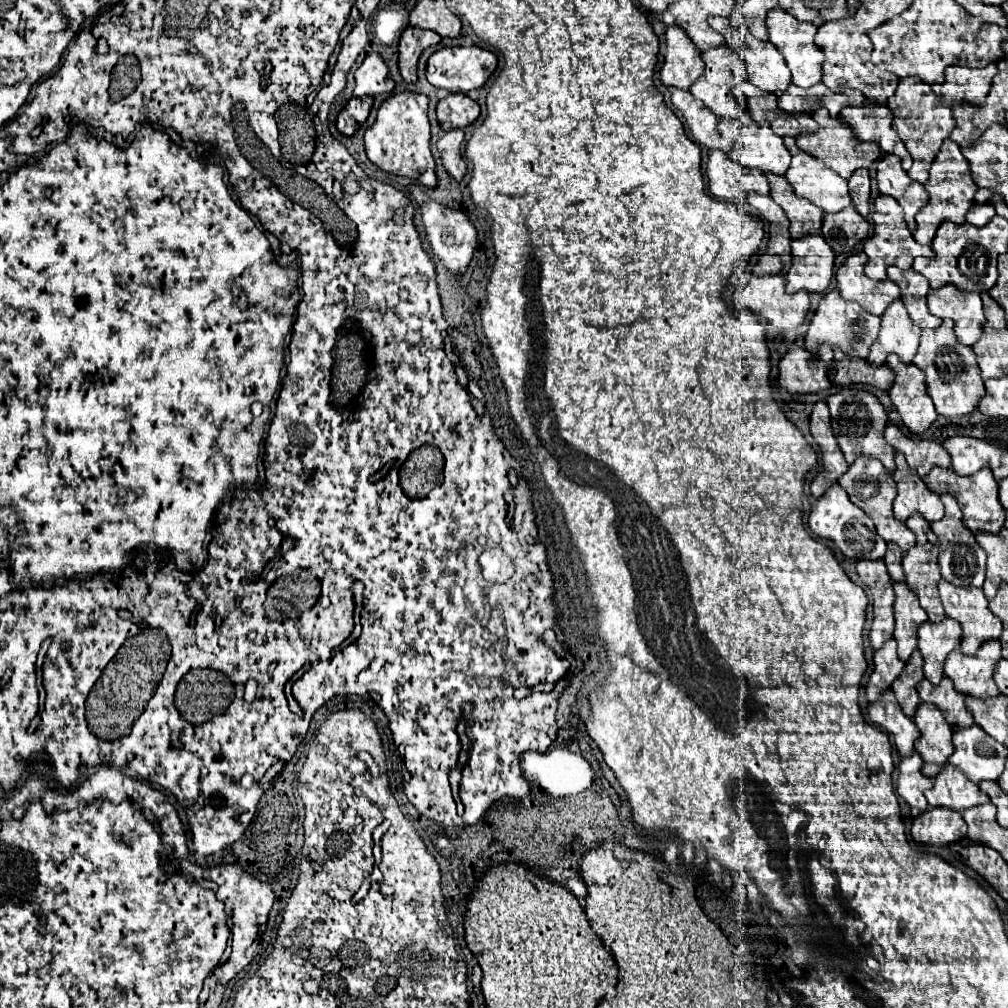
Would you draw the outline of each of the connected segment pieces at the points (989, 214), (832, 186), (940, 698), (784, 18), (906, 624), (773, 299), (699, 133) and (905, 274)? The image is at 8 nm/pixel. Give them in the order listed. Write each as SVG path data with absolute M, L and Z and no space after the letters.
M989 204L973 206L973 208L967 212L967 222L973 224L973 226L985 226L993 216L995 216L995 208L993 208L993 206L989 206Z
M797 146L791 150L793 160L785 174L797 196L821 206L825 212L839 212L851 206L847 180L829 170L821 160L801 152Z
M947 676L937 686L927 680L921 680L917 690L919 690L919 696L923 702L929 702L929 704L935 704L937 708L941 708L941 712L951 728L965 728L965 726L973 724L973 714L965 706L965 694L957 692L953 688L953 682Z
M781 8L769 10L769 16L765 22L767 22L767 32L769 32L769 42L773 42L775 48L783 54L783 58L793 74L793 84L797 84L801 88L811 88L813 84L821 82L821 60L825 60L825 54L821 52L821 48L817 48L817 44L813 40L813 36L817 34L817 26L813 26L809 22L799 22L797 18L789 16Z
M893 582L895 590L895 640L899 644L899 658L909 660L917 648L917 628L927 620L917 594L905 582Z
M781 274L773 276L751 276L749 284L741 286L735 294L733 294L733 304L739 310L751 310L751 312L759 312L765 320L769 320L781 334L803 324L803 318L809 310L809 296L807 292L795 292L795 294L787 294L785 292L785 280Z
M669 88L669 90L671 90L671 102L683 114L695 142L701 142L707 148L719 148L723 152L729 152L731 142L721 138L721 134L717 132L717 116L709 108L705 108L705 104L695 100L691 92L685 92L681 88Z
M889 266L887 276L889 276L889 280L893 280L901 288L901 302L905 304L909 318L919 328L923 328L923 330L937 328L941 324L941 320L937 320L937 316L933 316L927 310L925 296L929 292L929 282L925 280L925 276L921 276L919 272L913 272L913 268L901 270L897 266Z

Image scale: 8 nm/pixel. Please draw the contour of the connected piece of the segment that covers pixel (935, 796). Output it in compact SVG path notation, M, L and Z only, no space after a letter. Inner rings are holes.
M947 764L933 778L933 788L929 788L925 798L931 806L947 806L957 812L989 802L987 792L983 792L977 784L967 780L961 770Z

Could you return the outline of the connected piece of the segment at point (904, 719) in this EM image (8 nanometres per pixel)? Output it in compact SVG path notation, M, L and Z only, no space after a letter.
M871 704L869 718L885 732L889 732L889 736L893 736L893 742L901 756L909 756L913 752L913 742L919 738L919 730L913 720L899 710L899 706L891 714L885 714L881 704Z

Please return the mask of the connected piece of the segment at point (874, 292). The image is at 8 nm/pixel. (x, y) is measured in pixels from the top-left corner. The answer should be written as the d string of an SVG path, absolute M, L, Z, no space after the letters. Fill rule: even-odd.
M857 252L849 256L837 270L837 288L845 300L853 300L861 304L867 312L881 316L889 302L899 298L899 288L885 280L871 280L865 276L863 266L867 262L867 256L863 252ZM889 282L889 288L887 288Z

